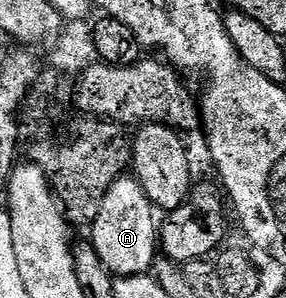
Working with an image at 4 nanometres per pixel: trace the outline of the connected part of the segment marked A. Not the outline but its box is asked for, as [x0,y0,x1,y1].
[90,177,158,277]

